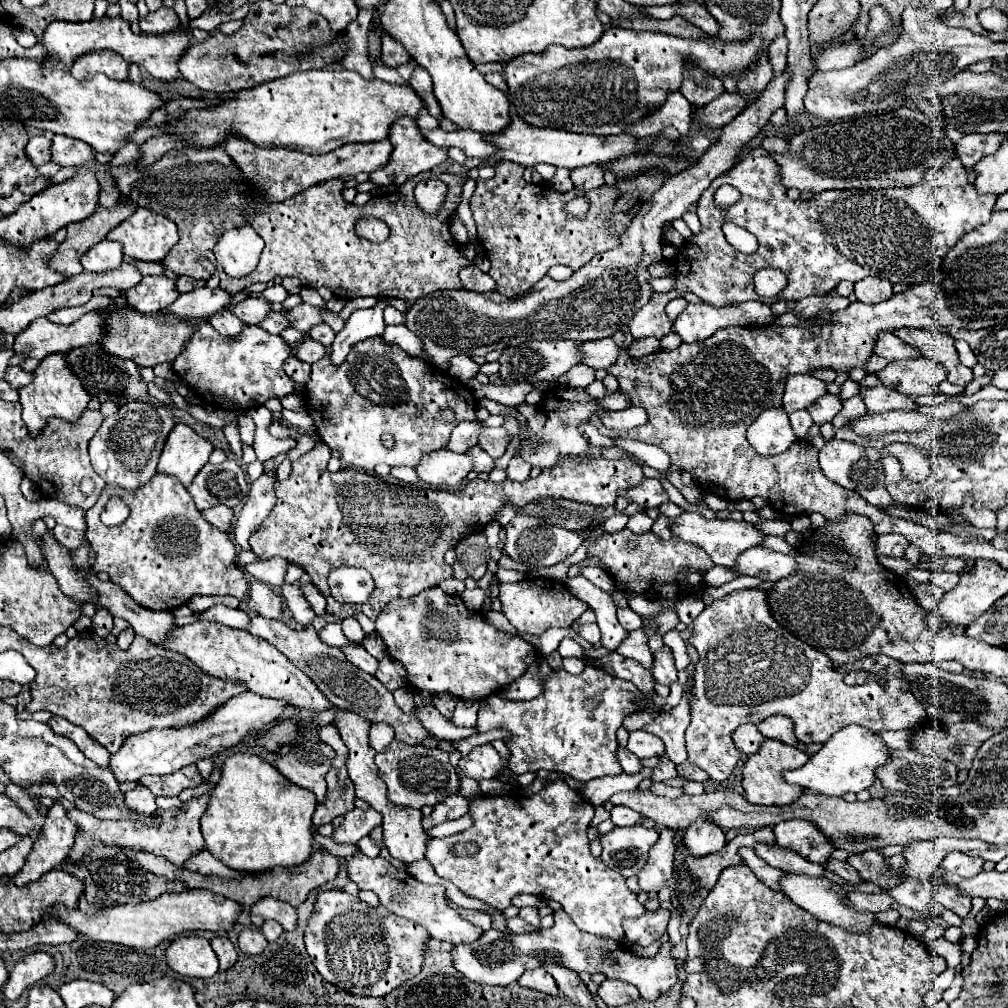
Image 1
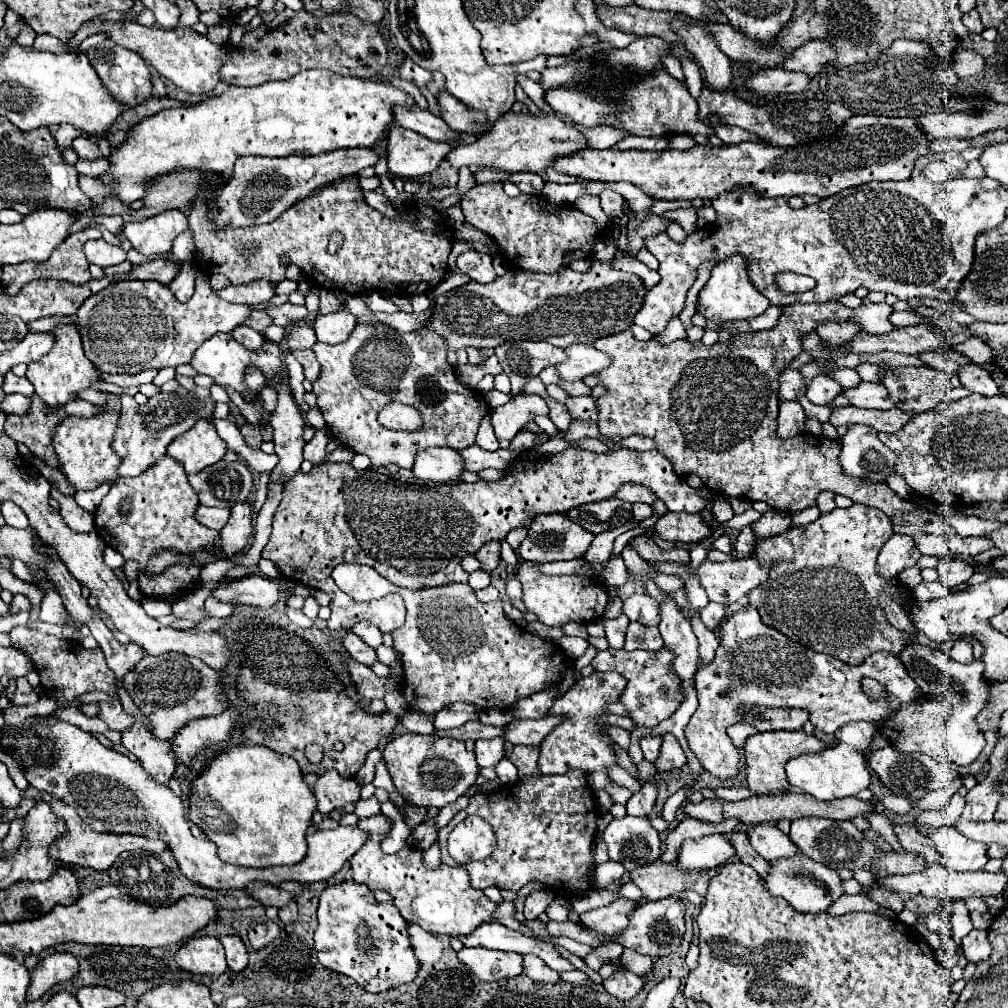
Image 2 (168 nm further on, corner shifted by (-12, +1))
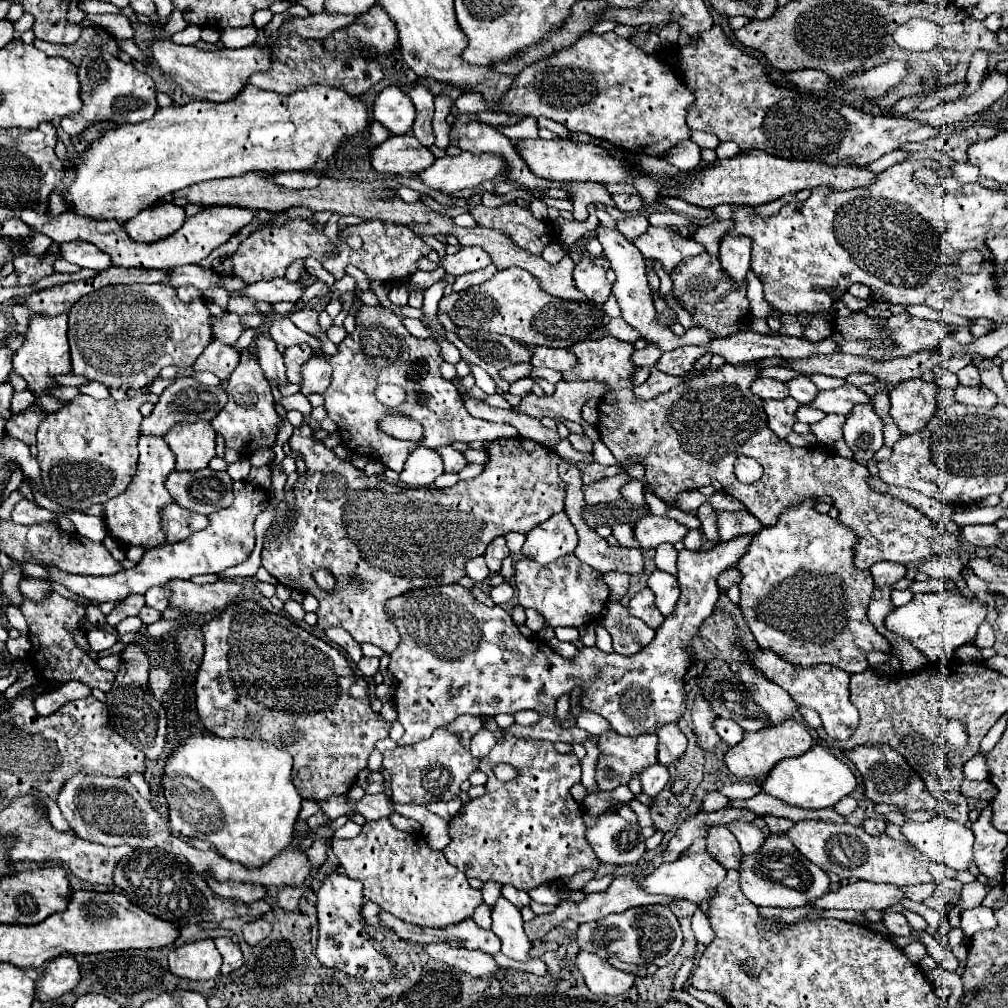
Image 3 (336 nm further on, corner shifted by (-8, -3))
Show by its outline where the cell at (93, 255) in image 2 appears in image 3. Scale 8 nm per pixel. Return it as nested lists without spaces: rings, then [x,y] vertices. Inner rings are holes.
[[[72,241],[72,243],[62,243],[60,245],[60,253],[66,261],[76,263],[84,269],[92,269],[92,271],[104,271],[108,267],[112,267],[110,255],[106,255],[104,251],[100,251],[96,245],[88,243],[88,241]]]

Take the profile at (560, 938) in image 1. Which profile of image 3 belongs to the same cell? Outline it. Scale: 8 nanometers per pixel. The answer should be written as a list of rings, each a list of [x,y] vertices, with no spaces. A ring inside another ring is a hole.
[[[432,943],[432,945],[426,945],[426,951],[432,959],[438,959],[478,979],[492,977],[500,971],[500,965],[494,961],[494,957],[480,949],[464,949],[464,947],[456,949],[456,947],[450,947],[448,943]]]

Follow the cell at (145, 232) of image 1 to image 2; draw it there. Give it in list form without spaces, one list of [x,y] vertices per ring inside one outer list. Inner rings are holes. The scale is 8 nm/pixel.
[[[170,209],[156,217],[126,223],[124,237],[142,255],[160,255],[172,249],[172,241],[188,227],[188,219],[182,211]]]

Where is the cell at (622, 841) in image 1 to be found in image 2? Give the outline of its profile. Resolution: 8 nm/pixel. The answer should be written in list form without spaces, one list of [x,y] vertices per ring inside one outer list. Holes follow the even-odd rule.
[[[630,815],[612,819],[602,831],[602,839],[608,847],[610,859],[622,863],[626,871],[634,871],[636,867],[660,859],[660,835],[648,819],[636,819]]]

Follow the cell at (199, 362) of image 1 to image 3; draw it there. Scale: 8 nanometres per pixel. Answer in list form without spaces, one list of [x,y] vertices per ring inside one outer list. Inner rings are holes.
[[[214,339],[196,359],[194,371],[210,371],[226,383],[238,363],[238,359],[240,359],[240,353],[232,345],[224,345]]]

